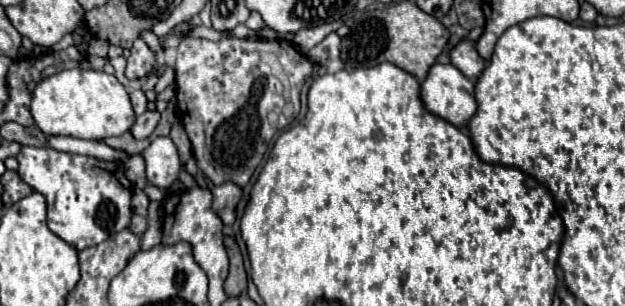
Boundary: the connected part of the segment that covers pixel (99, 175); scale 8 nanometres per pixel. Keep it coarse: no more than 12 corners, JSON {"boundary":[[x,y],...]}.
{"boundary":[[23,147],[19,177],[77,251],[131,223],[123,163]]}

